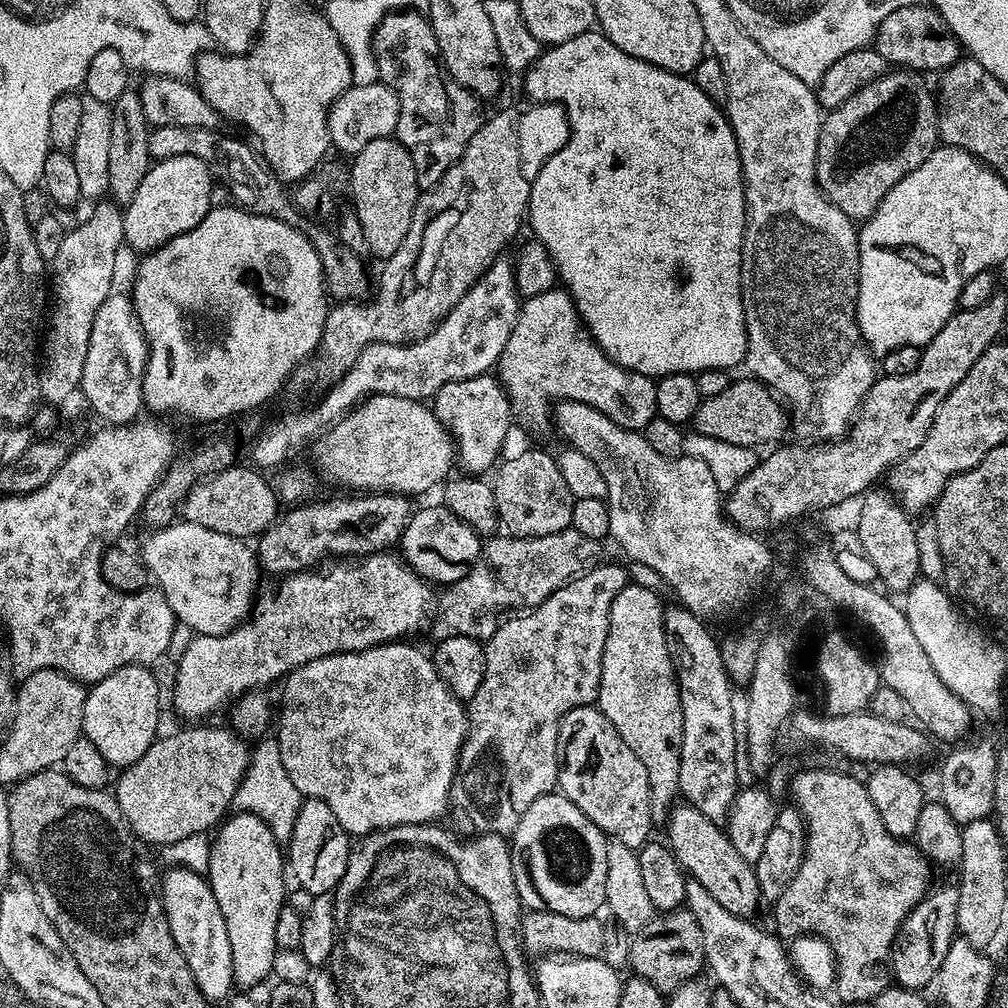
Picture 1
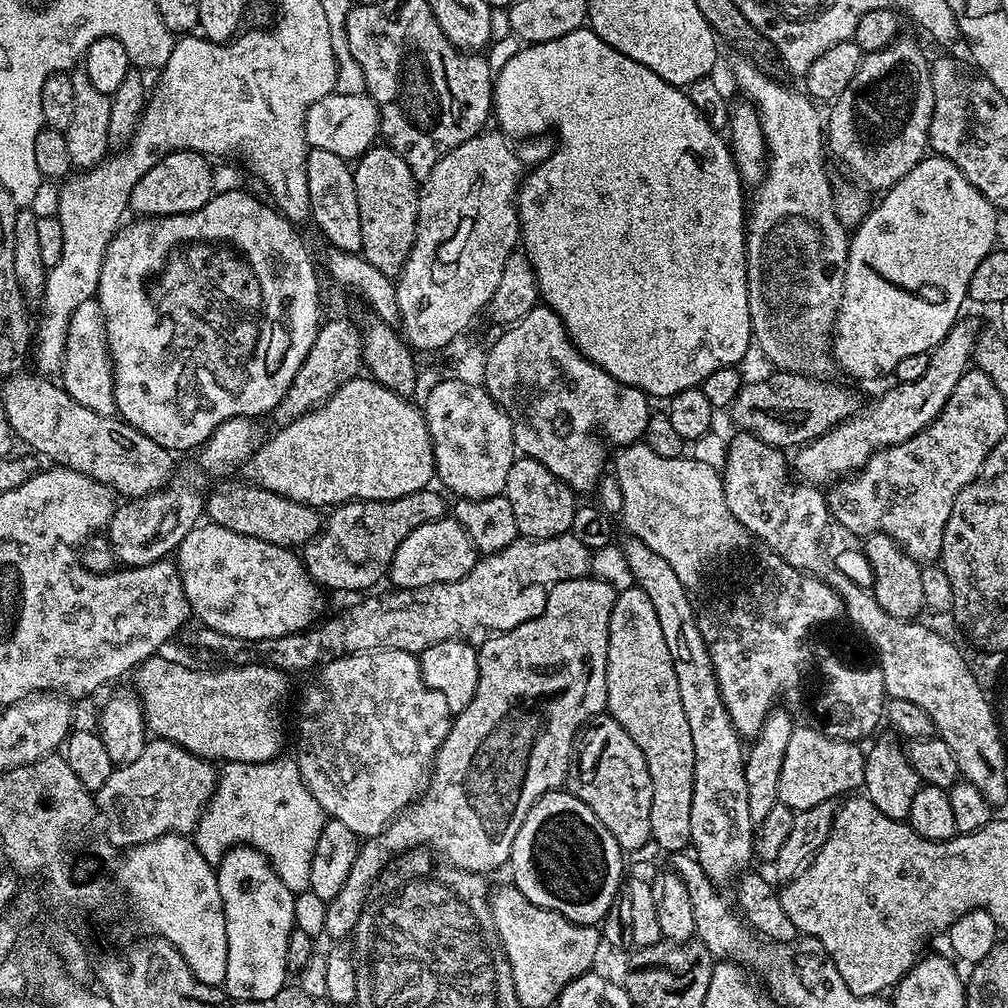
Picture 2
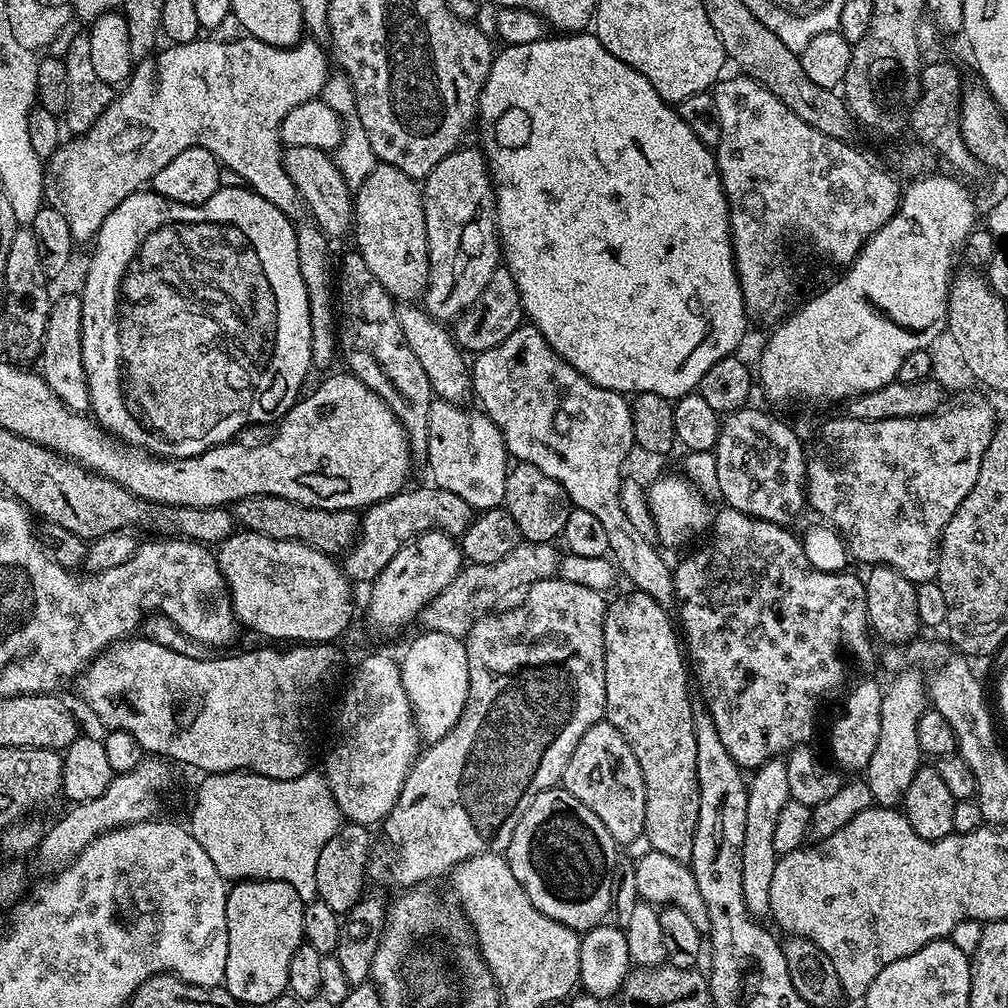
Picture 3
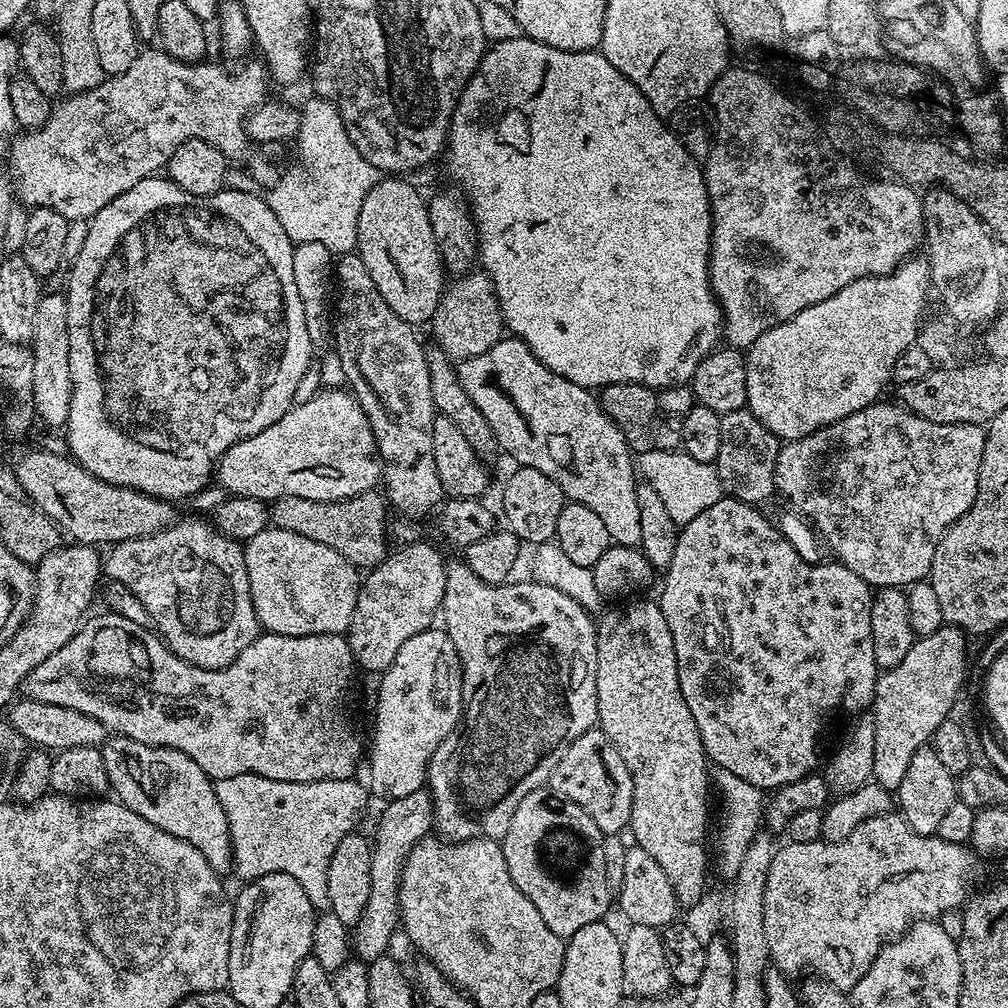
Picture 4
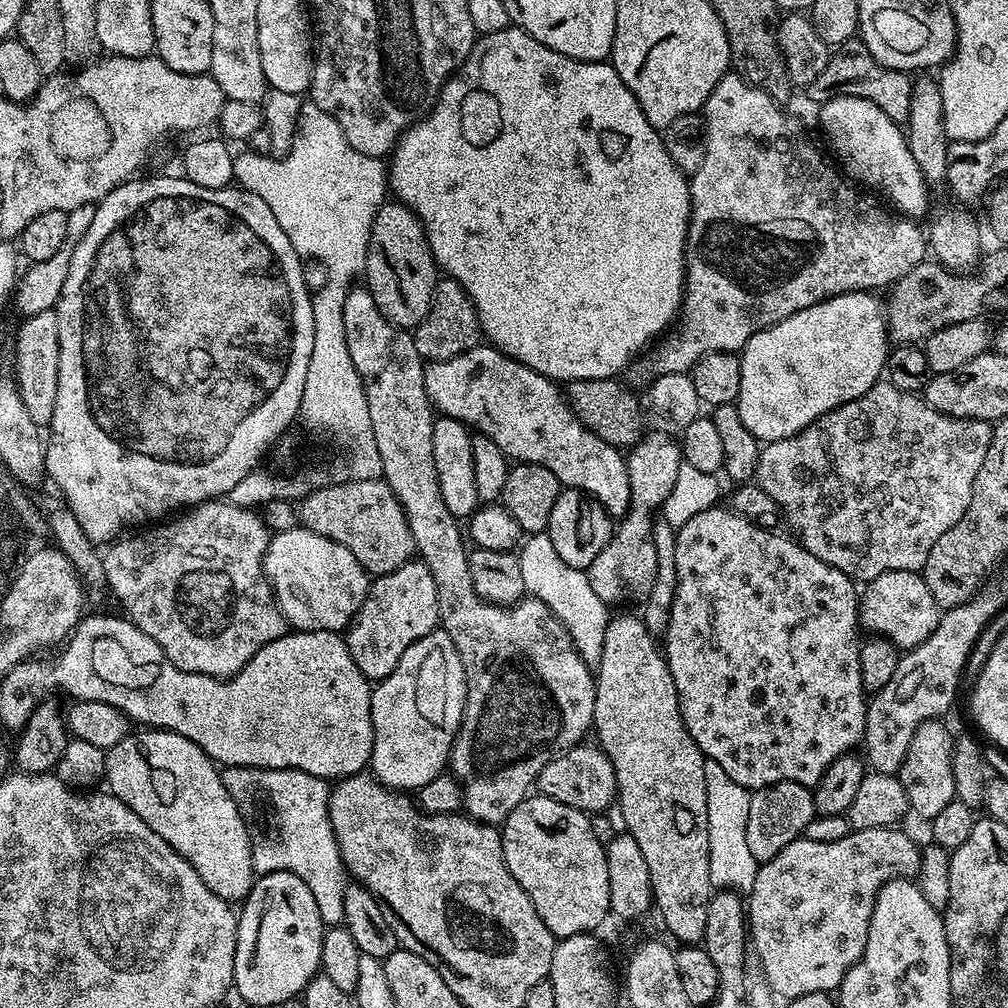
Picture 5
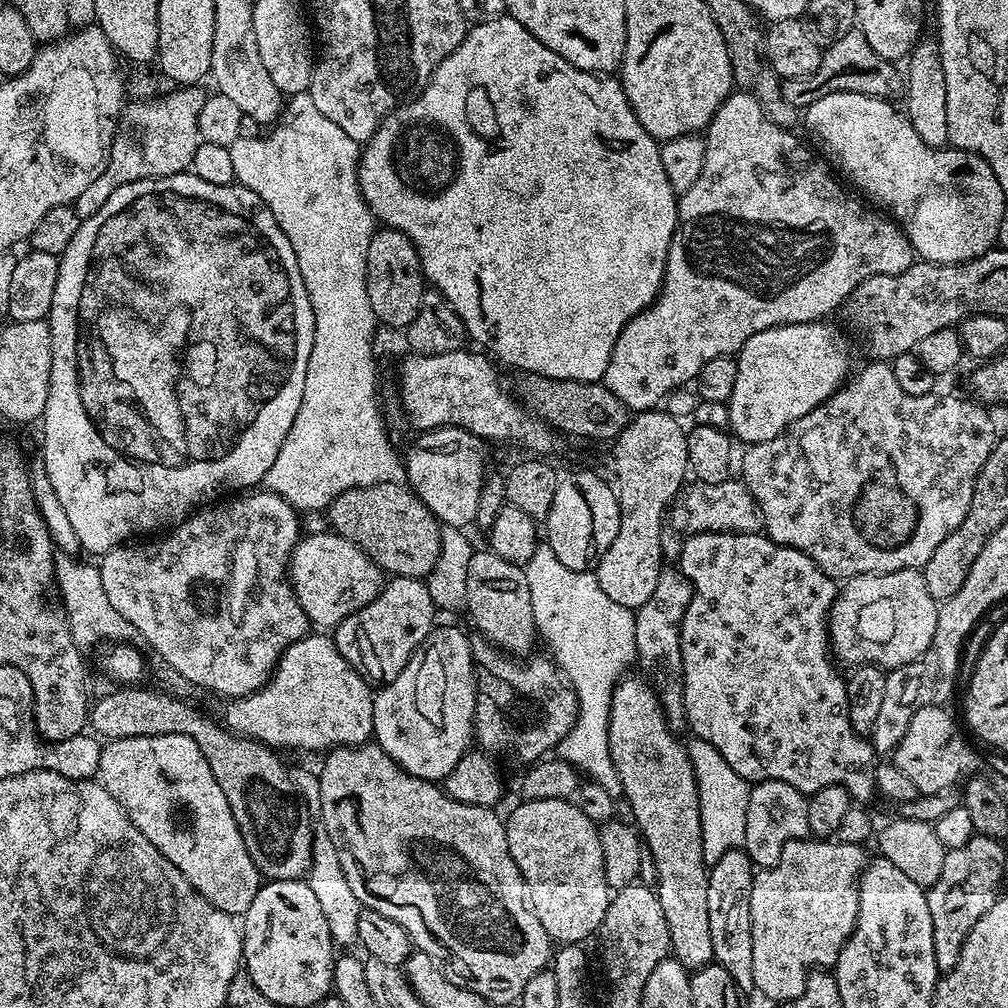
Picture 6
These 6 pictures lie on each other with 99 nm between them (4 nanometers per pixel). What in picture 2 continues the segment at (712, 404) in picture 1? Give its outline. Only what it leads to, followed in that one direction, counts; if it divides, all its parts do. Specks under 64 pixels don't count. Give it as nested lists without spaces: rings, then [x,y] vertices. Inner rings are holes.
[[[776,370],[765,380],[756,380],[745,383],[743,388],[738,390],[738,398],[734,398],[730,415],[741,432],[754,434],[762,442],[774,444],[781,450],[795,449],[803,446],[810,440],[816,440],[822,434],[829,432],[831,428],[836,428],[843,420],[849,420],[864,407],[866,400],[862,398],[852,388],[846,388],[838,384],[830,384],[826,378],[813,378],[803,376],[801,372],[785,372]]]

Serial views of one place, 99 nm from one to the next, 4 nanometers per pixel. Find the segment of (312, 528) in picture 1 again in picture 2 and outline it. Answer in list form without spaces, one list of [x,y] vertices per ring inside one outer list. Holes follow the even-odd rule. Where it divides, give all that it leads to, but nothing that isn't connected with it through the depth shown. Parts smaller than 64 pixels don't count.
[[[426,487],[421,492],[393,500],[350,500],[333,507],[327,513],[318,535],[309,544],[303,545],[303,568],[317,584],[325,589],[333,588],[336,592],[364,592],[374,587],[380,579],[388,576],[388,567],[392,565],[394,554],[410,530],[418,530],[418,526],[426,526],[426,522],[445,519],[446,504],[444,508],[443,498],[432,491],[431,487]]]

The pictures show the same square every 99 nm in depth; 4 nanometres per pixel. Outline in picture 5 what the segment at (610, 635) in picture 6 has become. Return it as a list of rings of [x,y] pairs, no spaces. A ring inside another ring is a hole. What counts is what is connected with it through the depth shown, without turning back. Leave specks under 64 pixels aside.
[[[547,532],[529,535],[523,541],[518,555],[525,593],[541,600],[558,617],[570,634],[578,654],[589,666],[599,665],[602,644],[606,638],[606,628],[610,619],[610,608],[602,598],[594,594],[588,581],[587,571],[566,566],[566,562],[558,558],[558,550],[554,550],[554,542],[550,542]]]

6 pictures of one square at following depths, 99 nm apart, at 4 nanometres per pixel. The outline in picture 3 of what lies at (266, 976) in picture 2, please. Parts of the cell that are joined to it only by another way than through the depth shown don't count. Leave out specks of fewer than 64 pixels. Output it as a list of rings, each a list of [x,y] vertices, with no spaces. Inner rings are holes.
[[[242,880],[233,883],[228,890],[228,901],[226,902],[226,930],[228,931],[228,953],[226,954],[226,974],[224,975],[223,987],[228,988],[227,995],[233,1001],[241,1000],[244,1004],[264,1004],[271,1005],[272,1001],[280,996],[285,995],[288,987],[288,971],[290,970],[290,958],[294,958],[294,950],[298,950],[298,946],[305,943],[303,932],[303,912],[306,901],[298,898],[298,894],[294,890],[294,886],[290,886],[281,880]]]

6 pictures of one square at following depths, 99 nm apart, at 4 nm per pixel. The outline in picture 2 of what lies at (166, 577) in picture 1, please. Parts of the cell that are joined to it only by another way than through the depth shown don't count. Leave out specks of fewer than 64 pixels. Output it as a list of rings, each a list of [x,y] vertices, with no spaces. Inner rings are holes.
[[[211,522],[201,523],[182,538],[174,563],[195,619],[234,638],[255,642],[305,631],[320,602],[321,585],[310,578],[293,549],[234,534]]]

